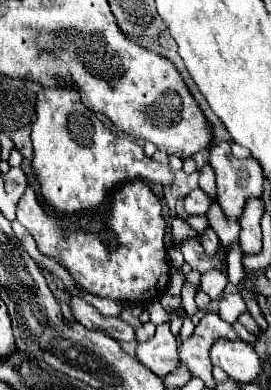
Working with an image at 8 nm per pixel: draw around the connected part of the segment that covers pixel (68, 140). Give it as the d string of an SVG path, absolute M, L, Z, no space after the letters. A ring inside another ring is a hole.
M42 88L36 112L38 116L32 126L32 172L40 184L44 202L62 216L98 210L112 188L134 178L144 178L160 186L174 184L170 168L148 158L134 140L122 140L112 134L94 112L80 102L76 90Z

